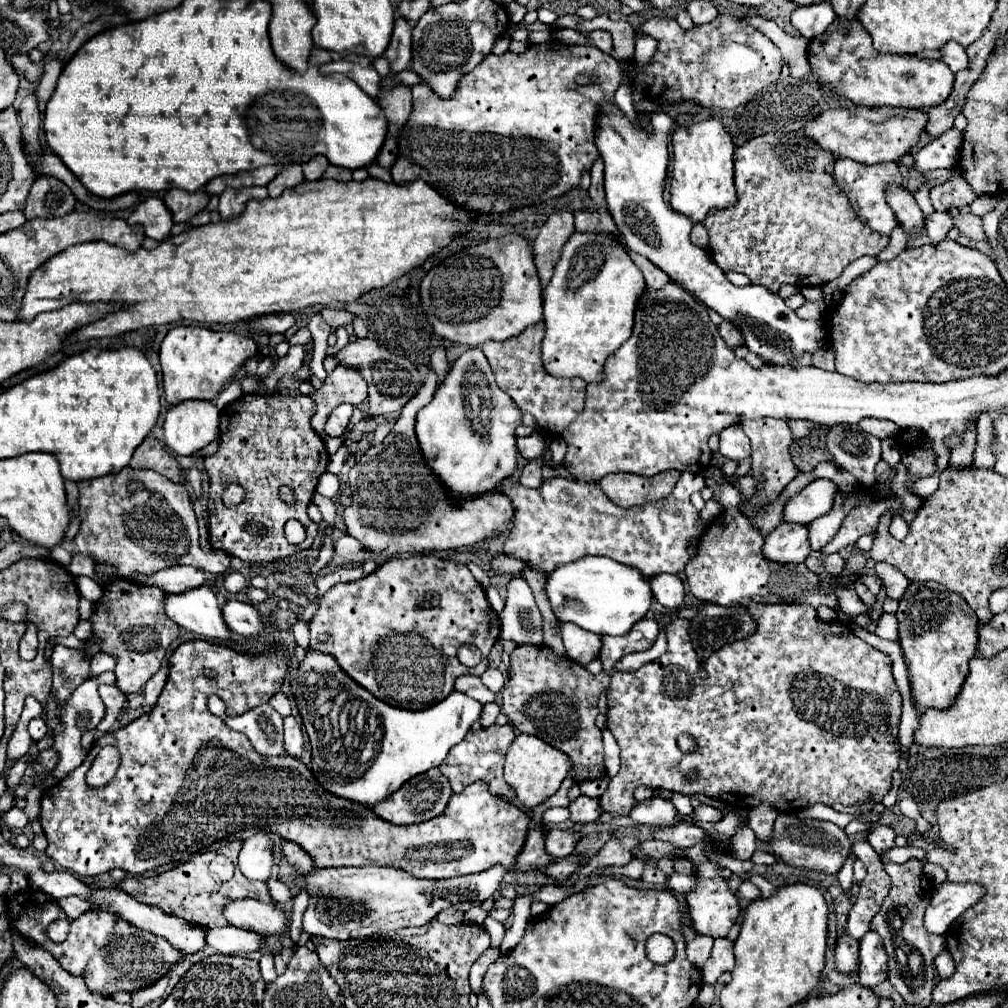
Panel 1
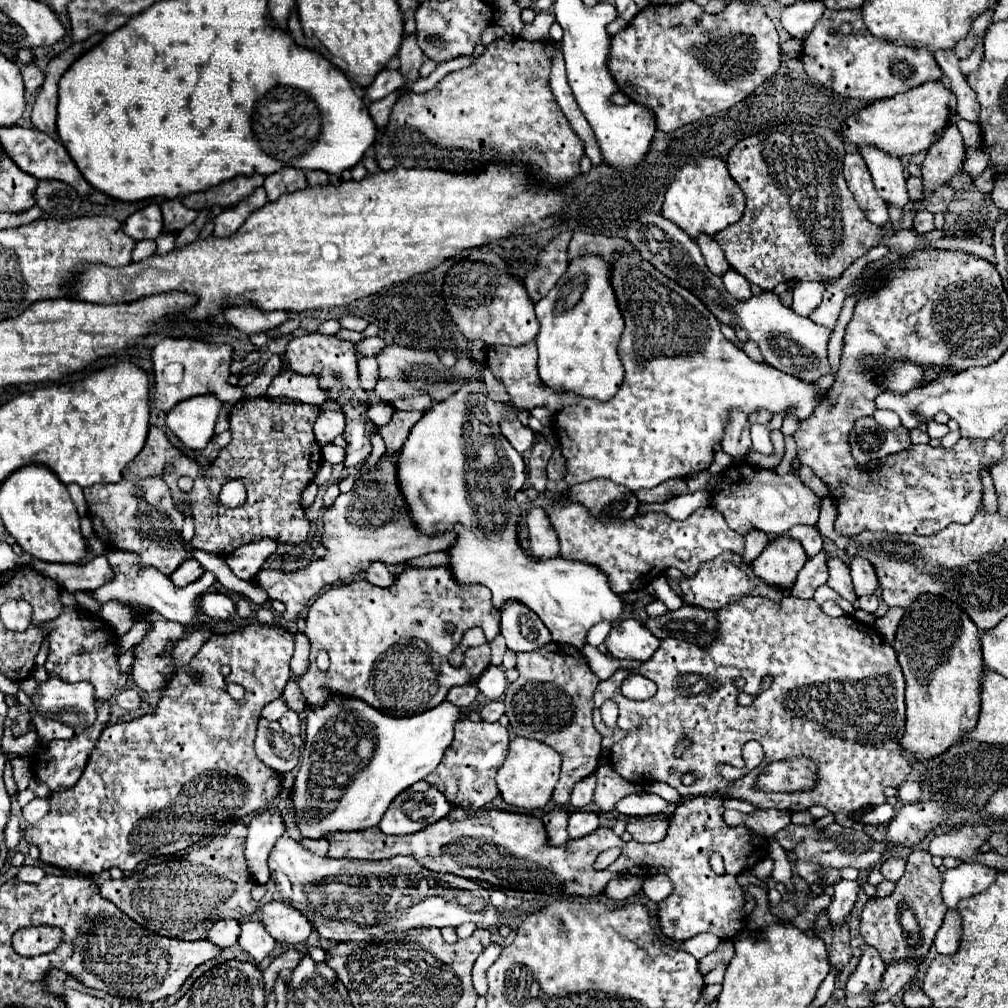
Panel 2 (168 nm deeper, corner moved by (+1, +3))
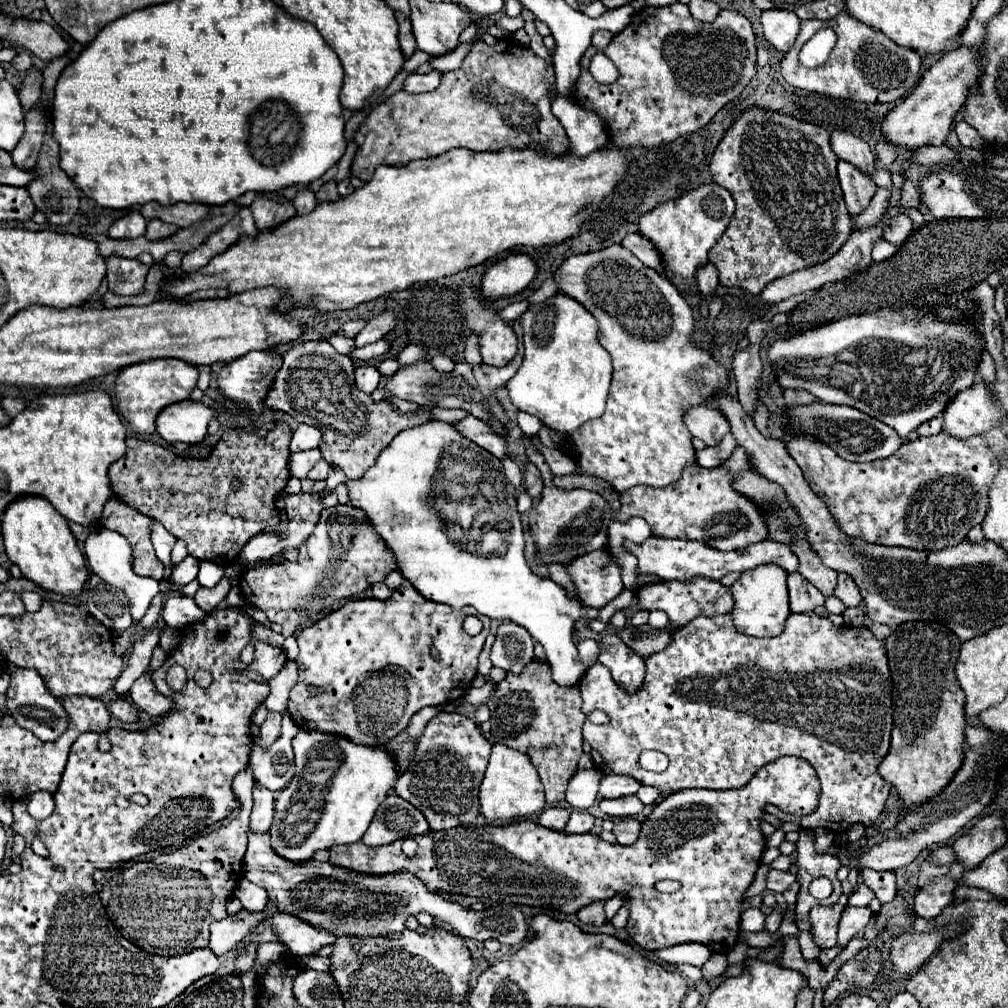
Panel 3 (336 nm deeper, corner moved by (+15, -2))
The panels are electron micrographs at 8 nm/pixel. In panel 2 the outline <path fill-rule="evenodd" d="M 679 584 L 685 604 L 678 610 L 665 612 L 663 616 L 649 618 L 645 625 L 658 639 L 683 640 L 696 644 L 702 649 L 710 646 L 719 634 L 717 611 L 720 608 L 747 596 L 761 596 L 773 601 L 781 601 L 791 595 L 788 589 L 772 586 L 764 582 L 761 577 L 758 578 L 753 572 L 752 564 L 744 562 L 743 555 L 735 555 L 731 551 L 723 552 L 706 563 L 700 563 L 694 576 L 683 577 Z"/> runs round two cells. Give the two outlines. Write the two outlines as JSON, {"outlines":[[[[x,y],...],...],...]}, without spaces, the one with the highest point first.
{"outlines":[[[[731,551],[723,552],[706,563],[700,563],[694,576],[683,577],[679,584],[683,592],[683,602],[705,608],[707,611],[718,611],[731,602],[747,596],[761,596],[773,601],[781,601],[791,595],[788,589],[772,586],[764,582],[761,577],[758,578],[753,572],[752,564],[744,562],[743,555],[735,555]]],[[[683,604],[678,610],[649,618],[645,625],[658,639],[674,638],[705,649],[719,634],[717,611]]]]}

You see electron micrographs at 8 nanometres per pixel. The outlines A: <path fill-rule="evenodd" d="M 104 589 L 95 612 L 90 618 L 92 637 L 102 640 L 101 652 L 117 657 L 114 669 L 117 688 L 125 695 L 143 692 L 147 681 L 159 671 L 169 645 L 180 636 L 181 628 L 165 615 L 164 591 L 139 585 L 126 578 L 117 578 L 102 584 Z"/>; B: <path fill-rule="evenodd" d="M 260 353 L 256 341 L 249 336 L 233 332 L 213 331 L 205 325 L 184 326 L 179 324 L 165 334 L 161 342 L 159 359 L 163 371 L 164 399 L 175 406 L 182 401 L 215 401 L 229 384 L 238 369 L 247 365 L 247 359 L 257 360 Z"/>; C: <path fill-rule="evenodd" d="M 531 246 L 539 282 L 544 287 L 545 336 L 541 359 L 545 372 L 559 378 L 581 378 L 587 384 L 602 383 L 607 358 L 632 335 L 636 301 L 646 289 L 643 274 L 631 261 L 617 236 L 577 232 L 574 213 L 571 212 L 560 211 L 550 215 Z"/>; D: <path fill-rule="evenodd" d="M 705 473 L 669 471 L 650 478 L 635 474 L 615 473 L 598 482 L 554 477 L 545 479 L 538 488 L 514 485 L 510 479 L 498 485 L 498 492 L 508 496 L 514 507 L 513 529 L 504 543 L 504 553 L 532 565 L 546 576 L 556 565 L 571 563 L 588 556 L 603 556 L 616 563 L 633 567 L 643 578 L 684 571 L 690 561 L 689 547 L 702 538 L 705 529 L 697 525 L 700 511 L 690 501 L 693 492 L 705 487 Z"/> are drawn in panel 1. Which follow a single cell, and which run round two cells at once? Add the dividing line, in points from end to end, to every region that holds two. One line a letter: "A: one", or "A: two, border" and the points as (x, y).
A: one
B: one
C: two, border (575, 229), (560, 250), (560, 256), (553, 267), (552, 276), (544, 287)
D: two, border (680, 474), (672, 490), (664, 497), (627, 508), (611, 501), (600, 489), (598, 481)

